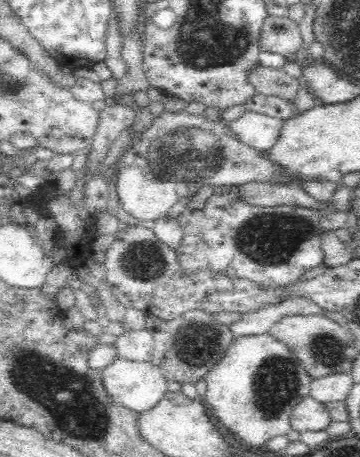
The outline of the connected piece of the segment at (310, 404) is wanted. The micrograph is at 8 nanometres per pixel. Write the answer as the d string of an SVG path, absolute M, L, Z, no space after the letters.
M310 394L305 396L294 410L291 417L292 429L297 432L307 432L308 430L320 431L334 421L326 403L315 400Z

